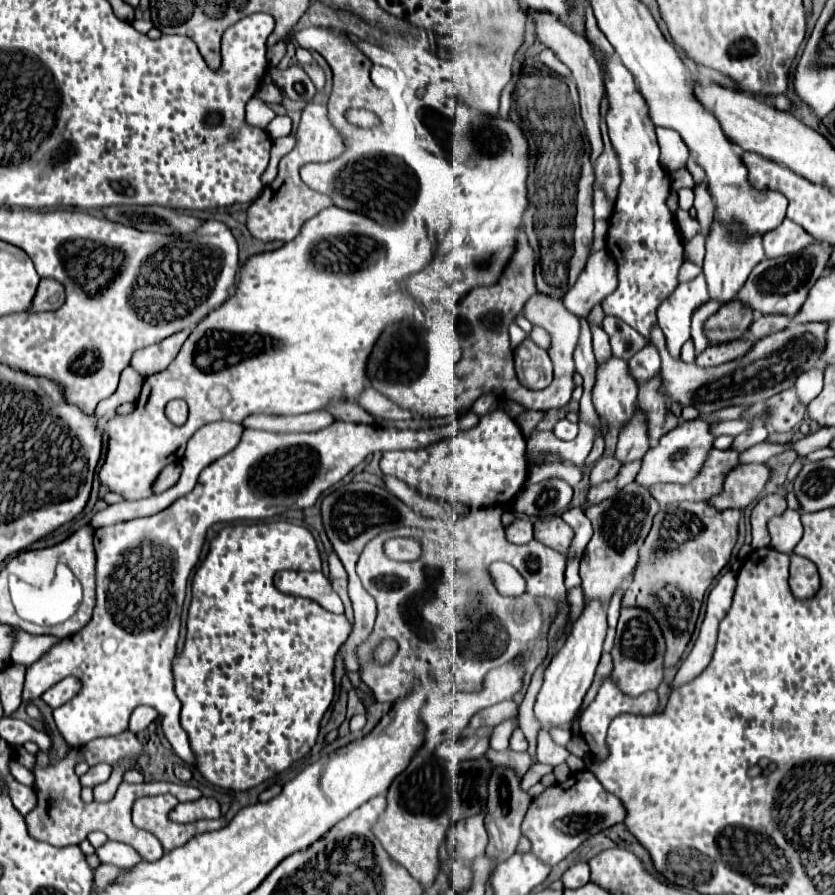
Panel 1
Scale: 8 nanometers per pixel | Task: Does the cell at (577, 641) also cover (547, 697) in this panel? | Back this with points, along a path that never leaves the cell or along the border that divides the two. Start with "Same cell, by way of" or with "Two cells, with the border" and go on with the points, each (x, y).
Same cell, by way of (571, 670)

